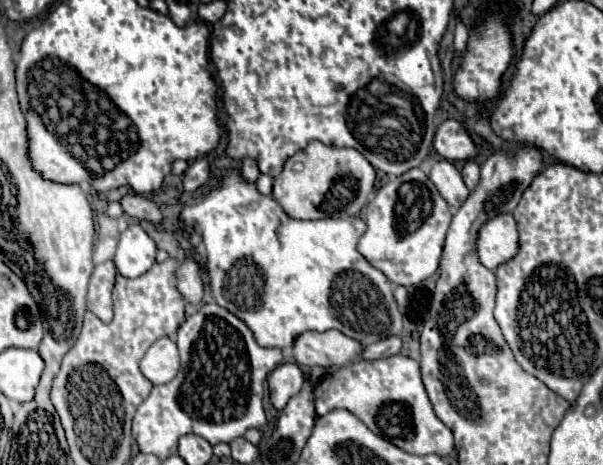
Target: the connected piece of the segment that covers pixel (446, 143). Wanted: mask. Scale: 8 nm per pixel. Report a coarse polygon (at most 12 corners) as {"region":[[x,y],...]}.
{"region":[[444,120],[434,136],[446,160],[472,160],[480,146],[458,120]]}

